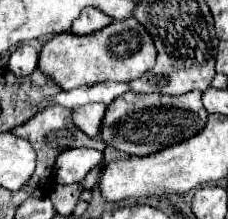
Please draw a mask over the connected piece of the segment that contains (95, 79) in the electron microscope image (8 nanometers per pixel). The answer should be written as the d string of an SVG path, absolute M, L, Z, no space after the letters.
M134 17L128 21L112 21L108 27L88 35L76 37L72 33L60 33L48 41L40 53L38 67L52 77L62 89L76 89L82 85L96 85L104 81L130 83L142 77L156 65L156 47L144 25Z

